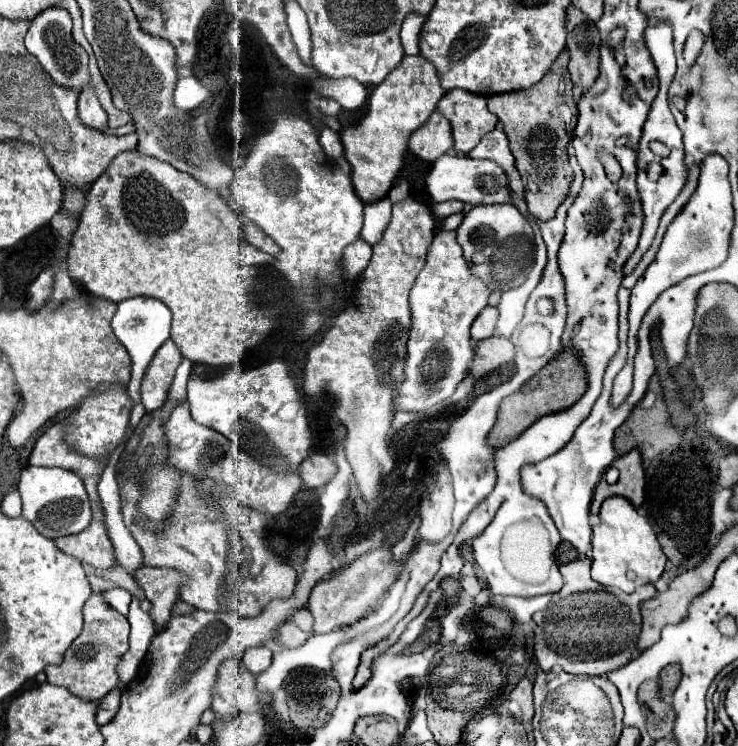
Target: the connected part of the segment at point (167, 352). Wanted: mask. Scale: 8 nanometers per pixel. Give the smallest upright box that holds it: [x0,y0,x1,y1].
[142,340,182,410]

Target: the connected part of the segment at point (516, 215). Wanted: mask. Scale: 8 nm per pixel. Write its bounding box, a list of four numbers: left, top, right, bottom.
[458,202,534,290]

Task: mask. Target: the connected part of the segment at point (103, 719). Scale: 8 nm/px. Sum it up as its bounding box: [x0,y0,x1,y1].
[96,690,120,724]

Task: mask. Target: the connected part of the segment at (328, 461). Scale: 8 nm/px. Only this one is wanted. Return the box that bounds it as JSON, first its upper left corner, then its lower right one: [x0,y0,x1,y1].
[300,452,336,488]

